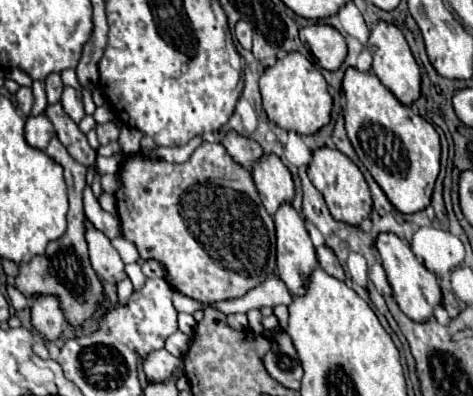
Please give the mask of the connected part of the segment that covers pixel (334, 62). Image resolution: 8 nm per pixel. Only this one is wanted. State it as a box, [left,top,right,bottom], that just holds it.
[300,24,346,70]

